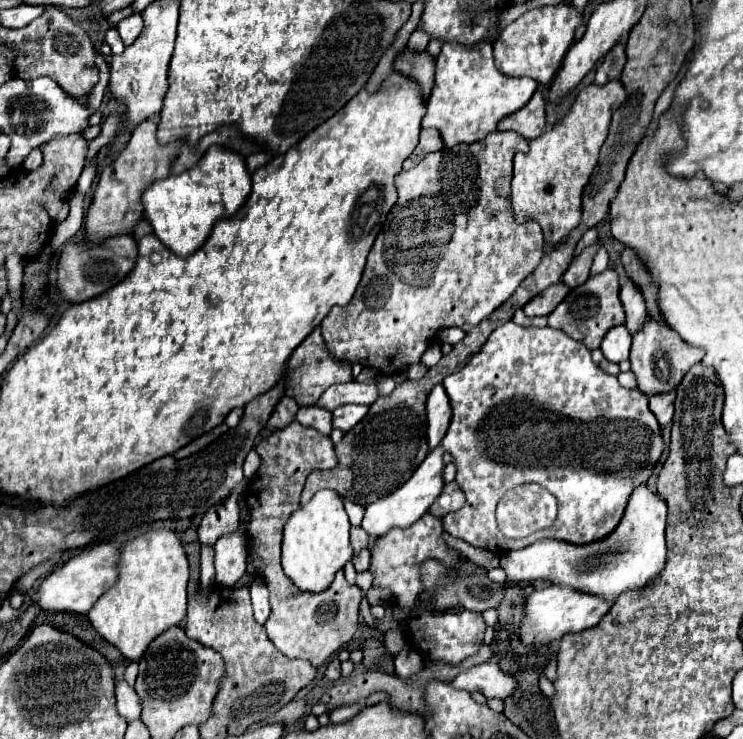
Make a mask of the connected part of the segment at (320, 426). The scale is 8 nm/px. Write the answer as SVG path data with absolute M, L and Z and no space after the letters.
M305 406L305 408L299 408L299 412L297 412L297 420L303 426L311 426L311 428L319 430L321 434L331 434L331 430L333 430L331 418L333 418L331 412L317 408L317 406Z

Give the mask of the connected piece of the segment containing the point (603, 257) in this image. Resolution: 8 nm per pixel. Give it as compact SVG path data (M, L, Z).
M601 248L601 250L595 254L593 268L591 268L591 276L595 276L595 274L603 272L603 270L607 268L607 262L609 262L609 258L607 258L607 250L605 250L605 248Z

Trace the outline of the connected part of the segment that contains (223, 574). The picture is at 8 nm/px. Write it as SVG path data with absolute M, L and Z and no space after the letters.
M233 532L217 540L215 544L215 583L219 586L235 586L245 574L247 540L243 532Z

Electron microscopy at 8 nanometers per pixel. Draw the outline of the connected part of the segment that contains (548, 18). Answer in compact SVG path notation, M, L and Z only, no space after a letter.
M571 4L543 6L525 12L521 18L503 28L499 40L493 44L495 64L507 76L529 76L545 88L557 74L569 46L573 44L575 30L581 22L579 12Z

